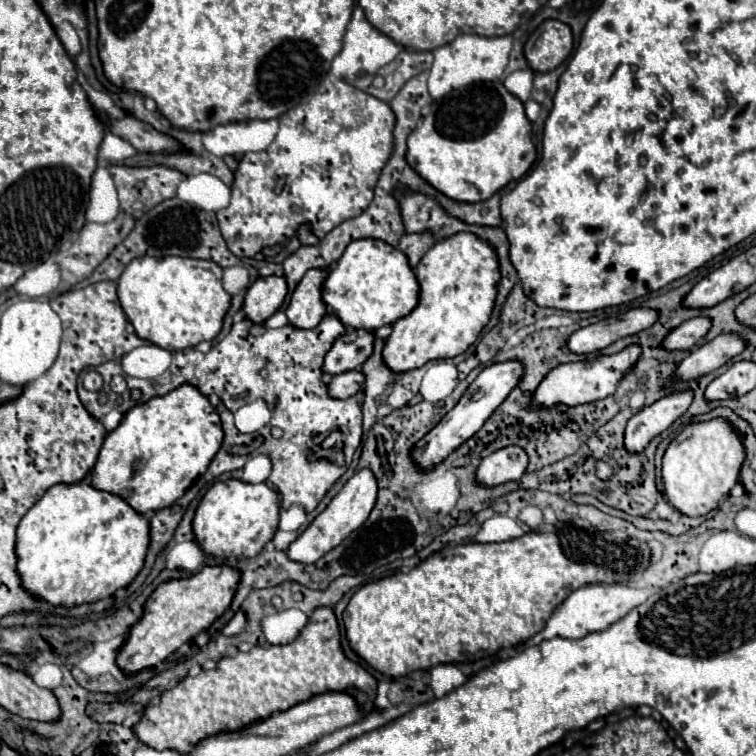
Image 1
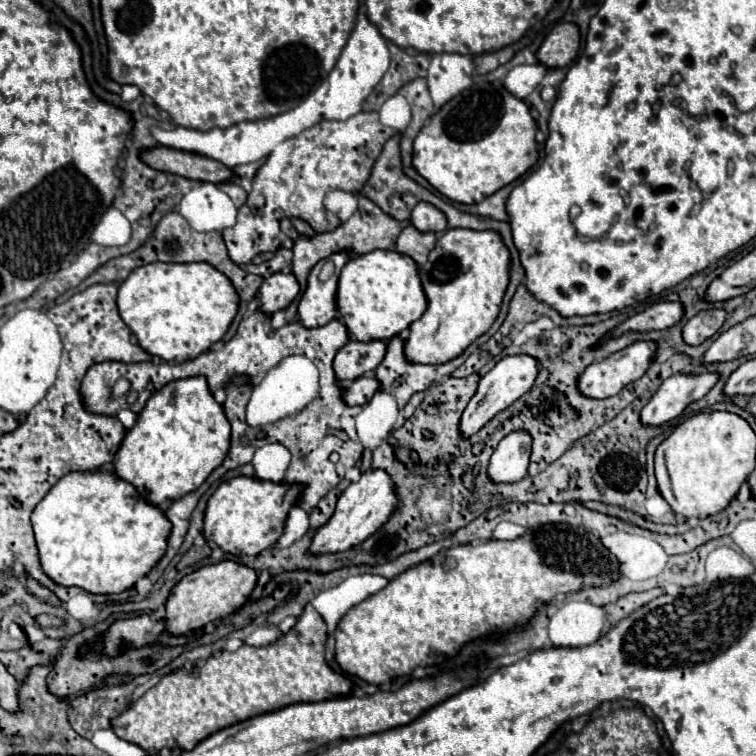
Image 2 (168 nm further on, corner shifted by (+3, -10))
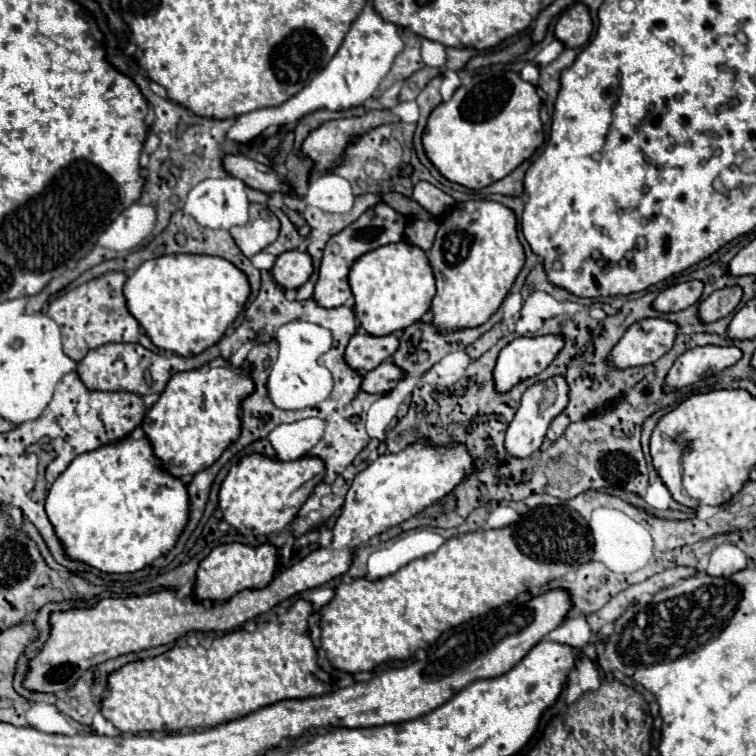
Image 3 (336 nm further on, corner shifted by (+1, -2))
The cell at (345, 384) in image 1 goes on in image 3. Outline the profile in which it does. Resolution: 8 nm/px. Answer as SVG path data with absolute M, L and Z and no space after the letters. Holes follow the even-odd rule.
M385 360L381 362L375 370L367 372L363 376L363 384L361 388L369 394L387 394L391 392L399 380L405 378L405 372L393 362L393 360Z

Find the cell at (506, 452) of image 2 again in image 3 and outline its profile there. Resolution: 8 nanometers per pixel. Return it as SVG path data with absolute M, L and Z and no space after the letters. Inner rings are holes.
M553 376L553 378L541 380L541 382L535 382L533 386L529 386L521 398L521 406L519 406L513 422L509 424L509 430L505 436L507 452L517 458L527 458L527 456L535 454L541 448L541 442L547 434L551 420L567 408L567 402L569 402L569 386L563 376Z

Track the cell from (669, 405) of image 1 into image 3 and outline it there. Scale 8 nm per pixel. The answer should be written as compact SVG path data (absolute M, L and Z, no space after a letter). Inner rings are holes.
M697 346L683 352L667 374L665 390L683 388L695 384L701 378L719 374L721 370L733 366L743 352L737 346Z

